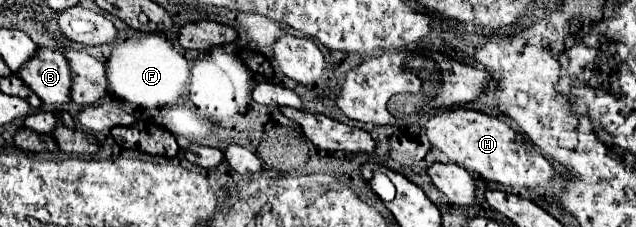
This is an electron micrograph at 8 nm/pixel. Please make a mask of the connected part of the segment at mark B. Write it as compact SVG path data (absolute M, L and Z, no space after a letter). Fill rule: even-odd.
M39 48L39 52L17 72L17 76L47 106L71 102L71 66L61 52Z

